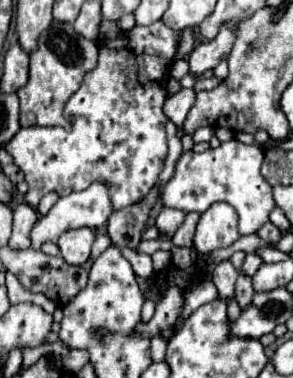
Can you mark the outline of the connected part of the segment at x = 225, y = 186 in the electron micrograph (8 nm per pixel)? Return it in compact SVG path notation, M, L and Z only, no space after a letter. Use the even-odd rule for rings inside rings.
M239 140L221 142L219 148L209 148L201 154L185 152L177 162L175 176L161 192L163 206L201 214L213 202L227 202L239 214L239 232L255 234L269 220L269 212L275 206L271 184L267 184L261 176L261 162L263 150L257 146L247 146Z

